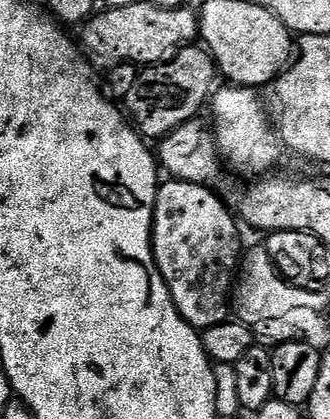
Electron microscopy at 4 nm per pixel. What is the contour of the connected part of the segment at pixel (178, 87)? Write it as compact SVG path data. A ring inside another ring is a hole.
M191 47L180 48L170 59L146 66L137 75L133 91L129 91L125 98L126 108L129 113L131 108L130 116L137 122L144 138L162 139L172 133L177 126L196 120L200 116L199 108L202 105L204 108L212 96L217 66L211 54L203 47L187 48Z

